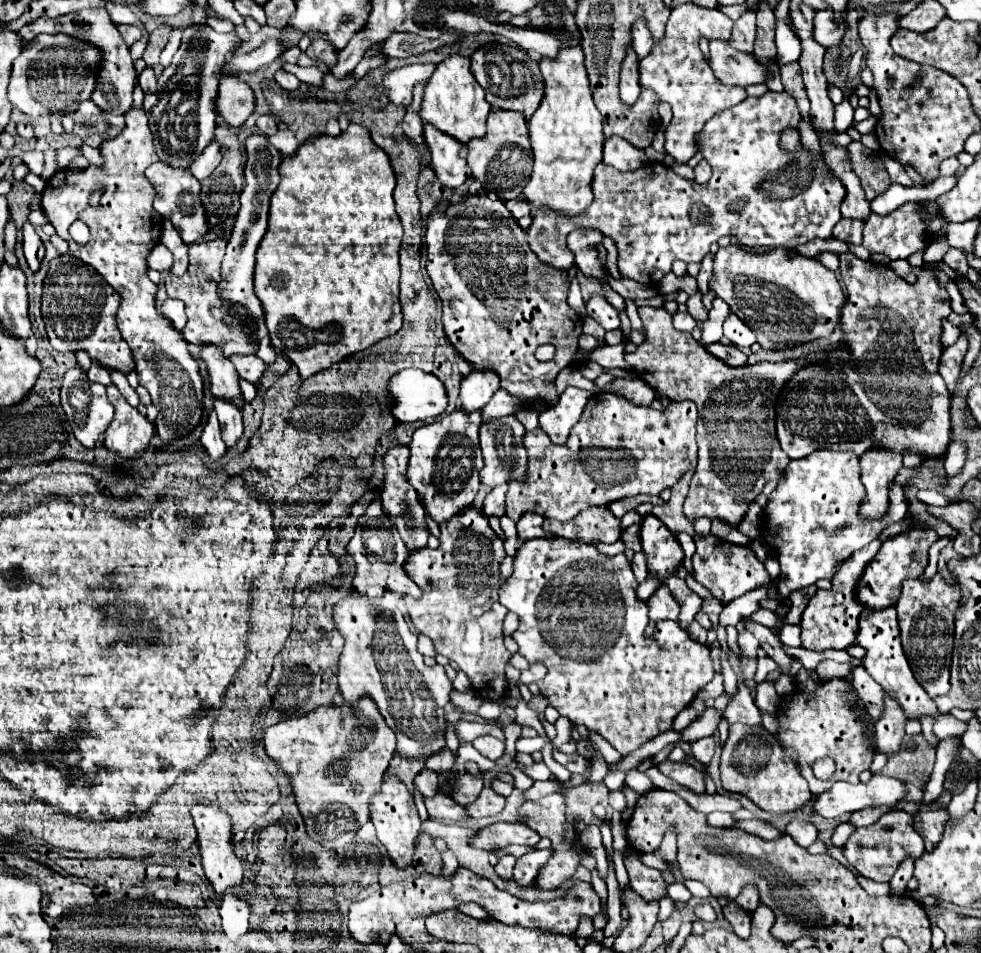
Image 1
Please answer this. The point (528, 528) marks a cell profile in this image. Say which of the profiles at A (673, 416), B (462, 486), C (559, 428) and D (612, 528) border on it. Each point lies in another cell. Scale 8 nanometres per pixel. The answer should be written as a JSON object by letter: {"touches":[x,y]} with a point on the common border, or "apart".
{"A":{"touches":[532,512]},"B":"apart","C":"apart","D":{"touches":[544,529]}}

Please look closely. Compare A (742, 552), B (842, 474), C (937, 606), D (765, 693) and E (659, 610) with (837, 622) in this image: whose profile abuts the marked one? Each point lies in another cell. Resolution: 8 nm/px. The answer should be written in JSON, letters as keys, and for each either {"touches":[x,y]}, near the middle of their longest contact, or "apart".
{"A":"apart","B":{"touches":[860,549]},"C":"apart","D":"apart","E":"apart"}

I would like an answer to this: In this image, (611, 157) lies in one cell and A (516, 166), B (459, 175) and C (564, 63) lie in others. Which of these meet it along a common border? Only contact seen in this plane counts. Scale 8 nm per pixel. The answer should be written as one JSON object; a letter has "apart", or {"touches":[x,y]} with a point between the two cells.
{"A":"apart","B":"apart","C":{"touches":[602,149]}}

